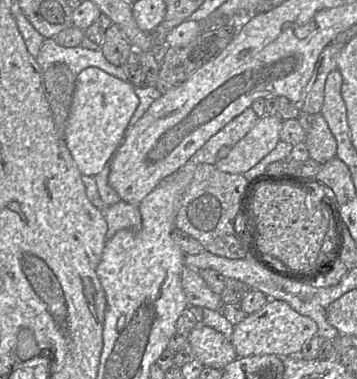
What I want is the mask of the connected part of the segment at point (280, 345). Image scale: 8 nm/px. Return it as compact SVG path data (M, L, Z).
M270 299L261 309L246 317L233 328L230 342L238 357L253 355L299 355L306 341L318 333L317 324L296 312L287 302Z

